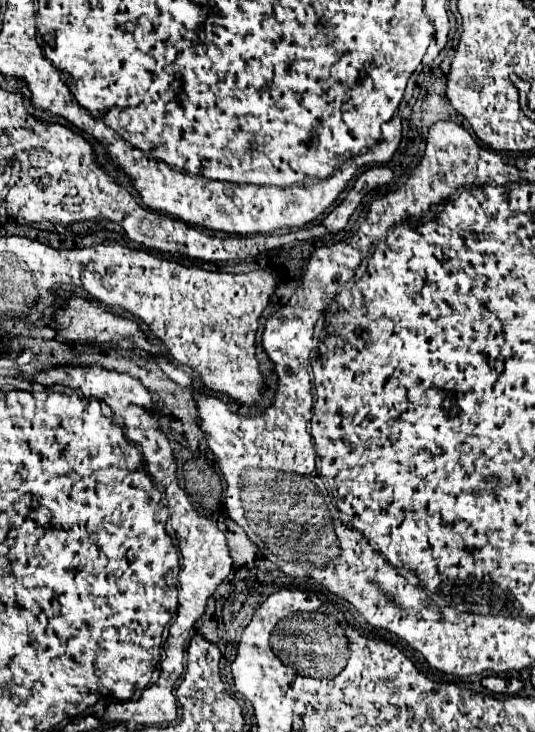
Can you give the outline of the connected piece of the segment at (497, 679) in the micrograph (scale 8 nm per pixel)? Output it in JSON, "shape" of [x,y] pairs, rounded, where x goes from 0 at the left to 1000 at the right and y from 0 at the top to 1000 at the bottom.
{"shape":[[[908,923],[901,926],[901,937],[923,948],[938,948],[946,943],[946,929],[938,923]]]}

